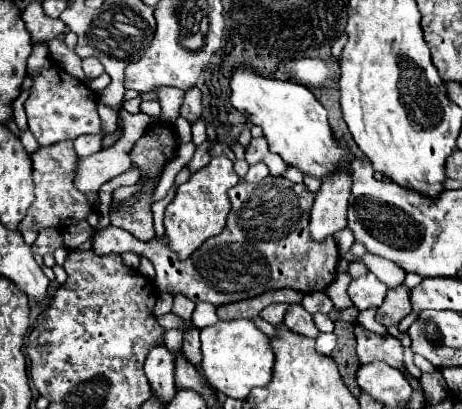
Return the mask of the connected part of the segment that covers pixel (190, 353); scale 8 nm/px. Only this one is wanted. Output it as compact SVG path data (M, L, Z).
M190 329L190 331L186 331L184 333L184 347L182 347L182 351L184 351L184 355L186 355L186 359L196 367L196 371L202 375L202 379L204 379L204 383L216 393L216 389L208 383L208 379L206 379L206 375L204 375L204 371L202 371L202 351L200 351L200 329Z

